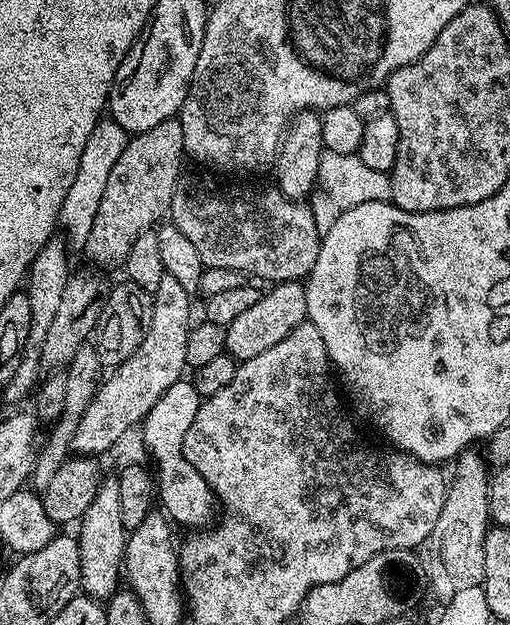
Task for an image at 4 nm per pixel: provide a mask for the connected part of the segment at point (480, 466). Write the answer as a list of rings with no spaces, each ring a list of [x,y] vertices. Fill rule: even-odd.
[[[468,448],[457,457],[454,466],[453,476],[448,481],[445,503],[425,544],[428,587],[432,596],[434,594],[441,604],[446,604],[463,589],[482,586],[485,576],[484,538],[491,526],[488,516],[489,468],[484,455],[480,451],[477,453],[476,449]]]

